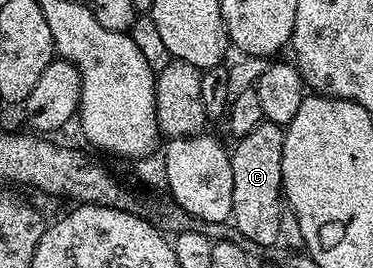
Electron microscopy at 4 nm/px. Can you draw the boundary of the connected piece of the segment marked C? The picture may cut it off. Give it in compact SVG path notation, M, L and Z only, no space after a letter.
M264 120L261 124L257 124L257 128L253 128L253 132L238 139L234 143L235 147L232 145L229 150L233 172L233 206L230 221L235 222L236 228L239 229L238 237L248 238L243 240L250 243L252 247L253 245L274 247L280 241L279 221L284 209L281 205L283 132L284 127Z

